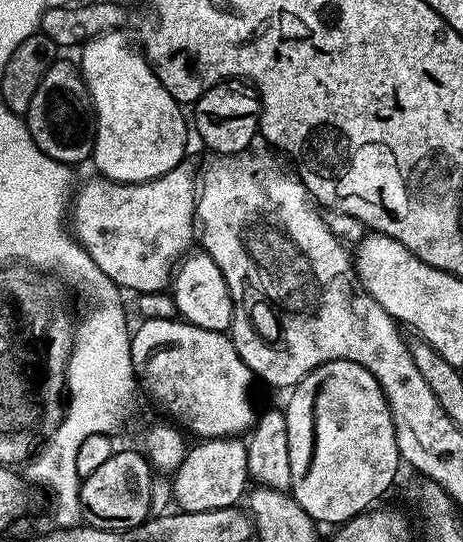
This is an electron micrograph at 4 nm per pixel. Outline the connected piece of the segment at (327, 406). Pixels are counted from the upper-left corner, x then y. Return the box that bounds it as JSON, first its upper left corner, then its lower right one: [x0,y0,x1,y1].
[286,360,402,524]

